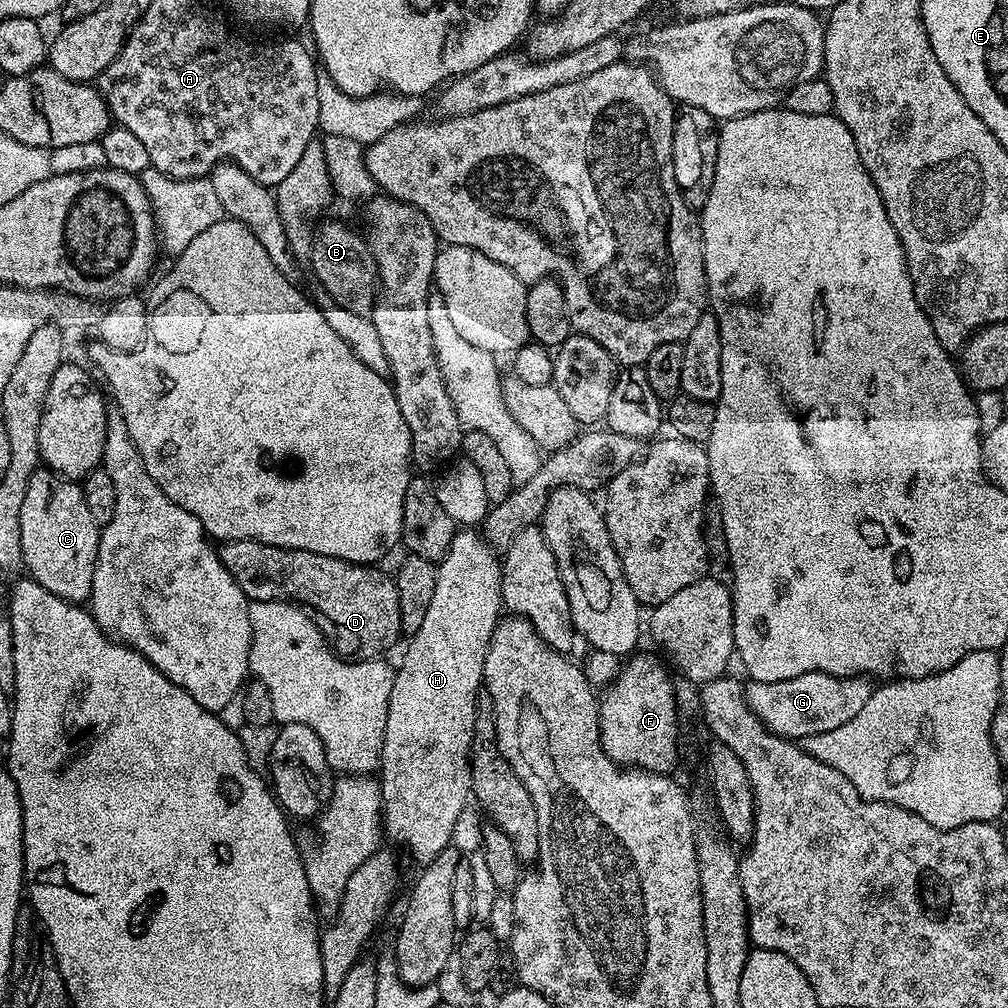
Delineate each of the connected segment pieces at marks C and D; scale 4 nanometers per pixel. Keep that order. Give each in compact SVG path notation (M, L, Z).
M43 466L36 469L30 478L30 486L26 486L26 498L22 501L22 554L27 575L41 584L49 596L78 605L83 605L91 597L101 531L101 525L94 522L90 509L86 507L84 489L77 481L49 472Z
M230 540L227 541L219 549L220 561L226 566L226 570L238 582L238 586L244 591L249 601L253 600L287 600L295 602L299 607L311 616L316 625L319 626L321 632L324 633L324 639L329 641L337 656L347 658L353 662L357 660L375 660L385 655L387 648L392 648L396 644L396 639L402 636L400 630L400 603L398 602L398 590L396 589L396 581L391 575L383 576L379 572L379 567L365 566L363 564L353 564L351 559L341 558L338 556L323 556L322 554L314 554L306 550L294 550L293 548L275 548L269 544L263 544L257 540Z

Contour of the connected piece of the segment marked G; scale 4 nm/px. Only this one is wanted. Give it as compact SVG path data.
M821 672L798 674L798 678L786 678L782 682L751 681L745 687L744 697L750 710L776 736L784 736L793 742L803 742L814 734L826 734L838 726L850 722L862 706L870 702L874 691L871 679L862 676L831 676Z

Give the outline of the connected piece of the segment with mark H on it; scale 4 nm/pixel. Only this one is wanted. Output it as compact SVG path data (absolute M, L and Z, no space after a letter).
M460 530L457 531L450 542L449 549L446 550L445 554L438 561L438 567L436 570L436 581L434 582L434 598L430 602L430 607L426 610L426 618L422 621L421 628L411 637L412 640L408 644L408 649L404 652L404 657L401 658L400 664L401 668L397 667L395 669L396 677L394 678L394 686L390 690L390 702L388 703L388 709L386 710L386 730L384 731L384 741L382 742L382 758L380 759L380 767L378 769L378 783L380 786L380 803L382 805L382 824L386 829L386 836L392 840L397 840L414 859L420 860L421 865L429 864L432 859L434 859L442 849L449 847L453 843L452 835L456 832L456 823L460 820L460 815L464 812L464 807L467 806L468 800L470 804L470 797L472 796L472 735L474 734L474 718L476 717L476 696L482 691L482 685L484 683L484 663L486 662L486 654L488 653L488 647L492 641L492 632L496 629L496 625L500 623L502 619L502 601L500 598L500 570L502 564L498 559L497 553L493 551L491 543L484 538L479 531L476 530Z

